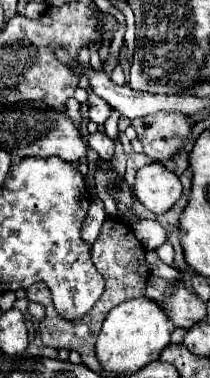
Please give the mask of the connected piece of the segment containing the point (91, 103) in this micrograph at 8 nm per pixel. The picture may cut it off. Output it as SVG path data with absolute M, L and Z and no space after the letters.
M88 93L88 115L94 123L102 125L108 119L110 111L112 111L112 107L102 97L96 97L94 93Z

